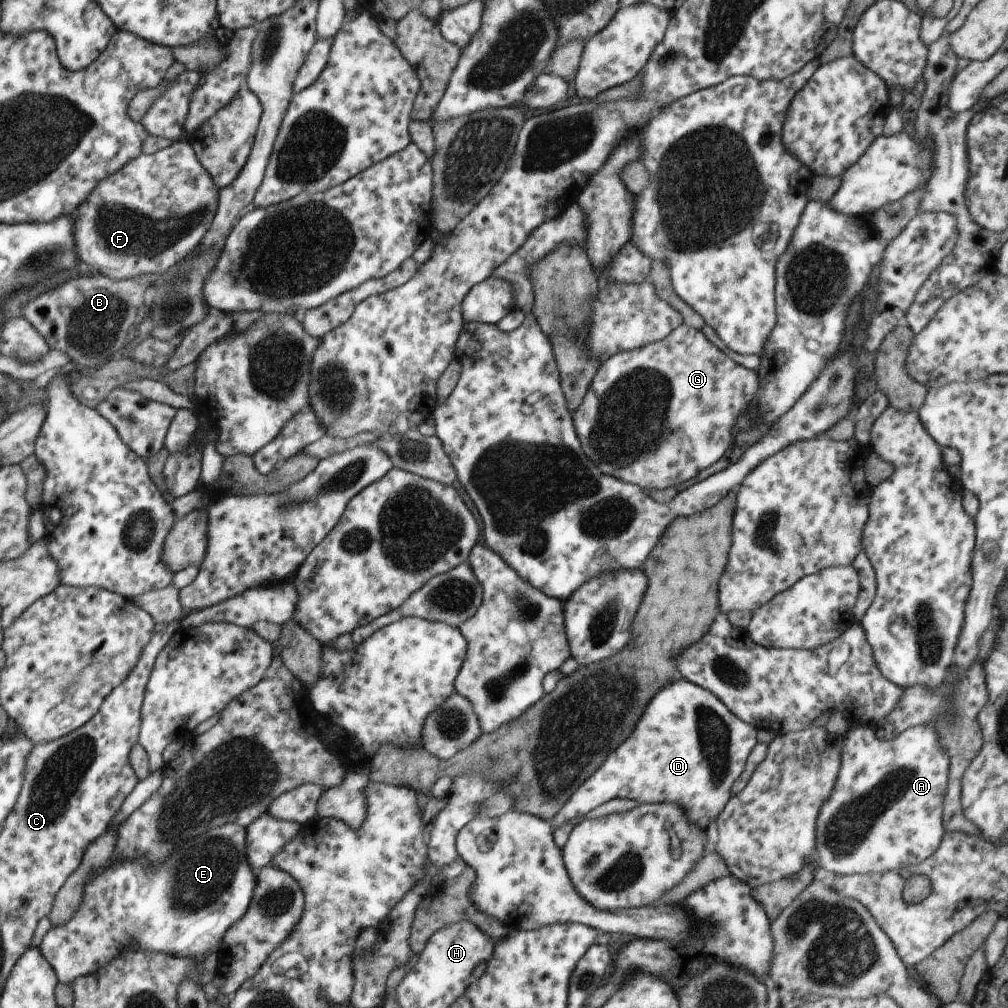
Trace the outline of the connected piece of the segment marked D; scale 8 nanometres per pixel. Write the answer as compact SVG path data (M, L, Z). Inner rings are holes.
M686 680L672 682L652 698L632 736L606 758L606 762L596 774L592 774L573 792L550 820L551 824L555 828L572 820L580 821L600 804L614 799L630 799L638 805L646 802L678 804L688 812L688 818L694 824L707 830L708 824L716 821L720 810L724 810L733 795L731 788L746 768L747 758L757 743L756 736L757 729L730 712L709 690Z

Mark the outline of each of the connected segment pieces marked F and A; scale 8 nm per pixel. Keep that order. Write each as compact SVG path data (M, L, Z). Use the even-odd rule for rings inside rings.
M188 139L174 141L172 146L159 150L154 154L142 154L132 160L132 163L129 163L127 167L120 168L120 171L116 172L115 175L108 176L108 179L105 179L88 196L88 199L84 200L83 204L80 204L79 209L74 213L75 244L80 256L80 262L83 262L85 266L92 266L92 268L98 270L98 273L106 274L107 277L116 281L129 280L133 277L144 278L145 274L148 273L172 272L172 268L176 268L176 265L183 263L206 238L212 223L215 222L216 212L219 211L219 200L219 186L215 184L214 178L199 160L198 154L194 151Z
M920 725L905 730L895 739L884 741L876 738L874 727L860 726L847 731L845 739L841 742L841 765L834 781L833 789L828 795L828 800L822 804L816 823L816 853L819 867L823 872L833 872L838 875L879 875L890 871L899 871L901 868L920 864L932 856L940 846L945 830L943 825L943 802L947 791L950 774L949 758L947 752L939 742L939 735L933 725Z

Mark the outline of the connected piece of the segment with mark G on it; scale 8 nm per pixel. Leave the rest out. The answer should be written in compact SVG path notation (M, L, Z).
M682 324L661 341L656 341L637 349L616 353L608 360L602 361L591 380L588 392L584 395L579 407L571 415L573 416L572 420L582 452L605 475L636 484L642 490L664 490L681 482L689 481L700 471L708 468L711 464L720 460L721 456L724 456L727 448L734 444L734 435L731 434L731 428L735 427L735 424L739 422L739 416L744 411L747 411L749 404L755 399L755 394L759 389L758 381L759 378L754 371L748 370L745 366L732 360L724 351L712 344L702 330Z

